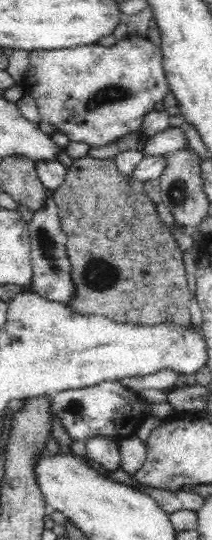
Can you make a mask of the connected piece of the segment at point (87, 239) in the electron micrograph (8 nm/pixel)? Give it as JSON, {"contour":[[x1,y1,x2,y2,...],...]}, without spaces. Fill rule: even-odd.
{"contour":[[73,158,67,168,65,182,53,190,53,200,67,234,67,258,71,262,71,278,75,284,73,300,65,304,69,310,83,316,107,316,119,324,157,326,171,322,183,328,191,326,189,302,193,296,187,288,185,250,179,248,169,226,161,220,155,202,147,198,145,184,141,180,133,174,121,174,115,158]]}

